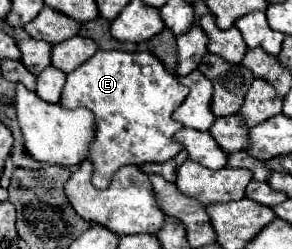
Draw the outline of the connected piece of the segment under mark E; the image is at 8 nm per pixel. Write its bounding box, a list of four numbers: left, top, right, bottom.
[59,49,187,189]

